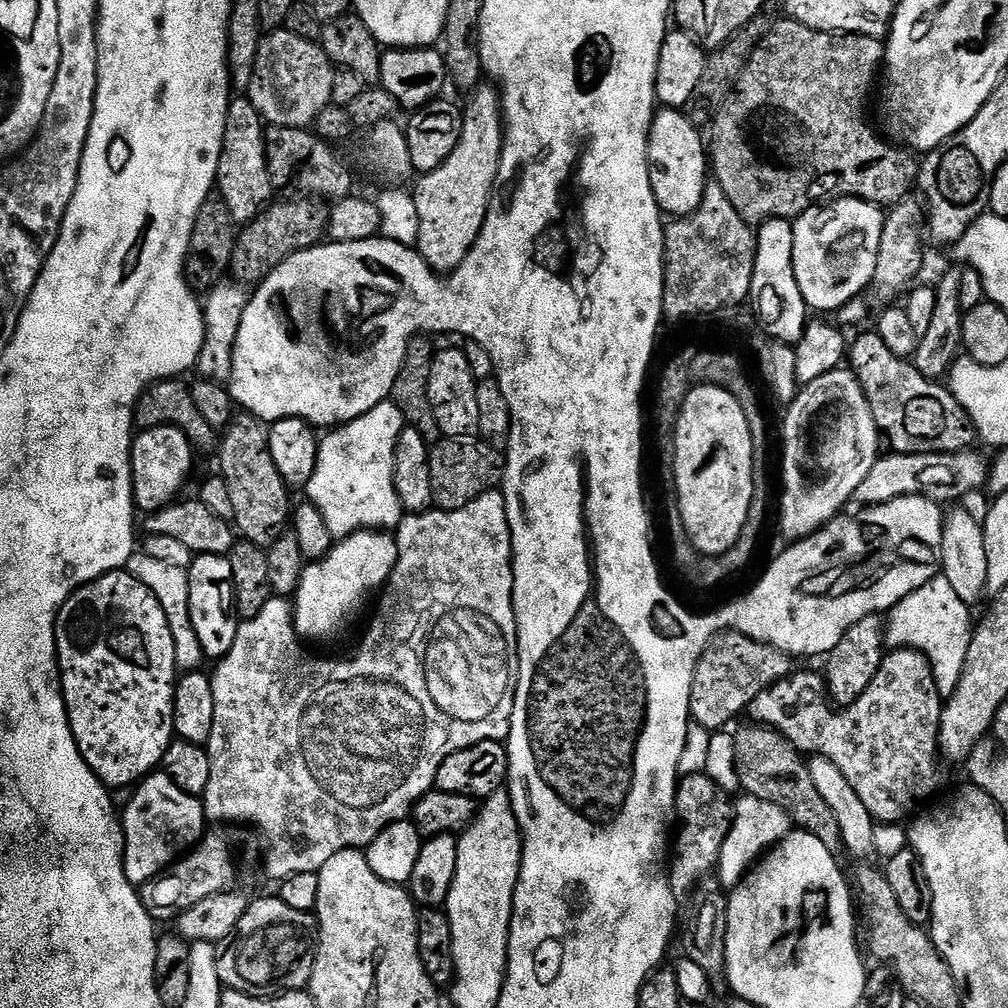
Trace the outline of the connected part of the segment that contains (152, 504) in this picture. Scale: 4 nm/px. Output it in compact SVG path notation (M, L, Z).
M162 424L159 428L145 428L135 433L132 442L132 498L141 513L157 512L181 495L179 492L192 472L192 455L192 443L177 428Z

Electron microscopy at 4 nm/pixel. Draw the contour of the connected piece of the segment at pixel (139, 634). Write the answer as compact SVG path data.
M126 570L107 572L94 582L82 585L77 592L64 603L56 619L56 658L60 661L60 691L64 693L64 705L68 711L68 721L76 739L78 750L84 761L92 768L95 776L109 789L124 790L144 779L153 770L161 767L168 745L174 739L172 719L174 718L174 694L178 669L174 658L174 634L170 634L170 622L166 610L154 598L154 594L145 584L138 582Z

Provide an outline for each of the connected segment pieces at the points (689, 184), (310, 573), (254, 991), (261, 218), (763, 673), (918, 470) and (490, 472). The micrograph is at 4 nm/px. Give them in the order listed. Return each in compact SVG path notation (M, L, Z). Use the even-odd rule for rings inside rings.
M661 107L653 115L648 135L648 169L650 186L661 213L668 218L694 214L702 206L706 186L710 183L710 152L701 129L690 122L678 108Z
M384 530L356 532L353 536L345 536L333 543L332 549L321 560L313 560L307 565L294 593L292 623L296 625L296 635L305 641L332 640L340 636L352 624L352 616L360 612L364 599L373 592L379 593L388 583L390 574L398 562L398 546L395 535Z
M279 898L253 899L249 903L246 914L242 914L242 922L238 922L238 926L234 926L230 935L221 940L218 945L216 965L221 985L224 988L242 990L251 996L289 992L295 988L307 989L314 970L317 939L318 925L312 912L290 910L290 906L286 906L286 902L282 902Z
M312 198L295 199L288 200L285 204L269 203L268 207L237 235L230 269L231 275L237 276L233 276L237 281L259 282L269 276L290 253L298 252L301 248L314 248L325 239L329 209Z
M731 630L712 637L696 667L690 690L691 719L709 730L724 730L739 712L743 713L774 682L794 671L793 657L768 644Z
M976 450L966 452L931 452L930 454L895 454L881 455L876 465L862 478L854 500L857 505L885 504L894 498L903 496L926 496L930 500L960 502L963 496L985 487L988 482L989 461L983 460Z
M467 436L461 440L441 438L430 448L430 482L434 486L434 504L439 511L457 512L462 506L474 502L482 494L499 489L504 482L505 457L501 449L476 436Z

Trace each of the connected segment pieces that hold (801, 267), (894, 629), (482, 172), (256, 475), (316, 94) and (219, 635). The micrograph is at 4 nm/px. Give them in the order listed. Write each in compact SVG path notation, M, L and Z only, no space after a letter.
M851 198L833 199L796 217L792 225L794 278L798 278L798 290L802 290L802 298L813 313L839 313L845 304L861 295L864 287L871 285L878 264L884 217L877 205Z
M938 574L926 586L914 590L902 602L898 602L886 616L884 639L889 649L913 648L918 650L930 662L934 682L941 697L954 694L966 666L966 650L970 650L974 619L969 605L958 598L954 586L942 574Z
M484 82L467 100L468 104L463 105L462 138L458 138L458 146L454 146L450 158L438 170L423 173L414 187L418 206L418 238L414 247L421 261L437 274L453 272L470 254L486 222L504 149L504 113L499 91Z
M251 414L233 416L232 423L219 441L219 452L218 472L230 490L230 499L234 506L234 518L231 523L235 531L251 544L257 544L259 548L271 548L280 536L289 531L294 504L293 501L288 501L288 483L282 478L282 474L278 474L274 458L270 458L270 442L265 421L257 420Z
M272 30L260 41L254 62L254 78L250 78L246 98L269 125L277 128L308 128L314 124L323 108L332 103L336 74L332 59L324 53L317 41L302 38L291 30Z
M196 556L188 567L190 582L190 622L194 626L194 634L198 634L198 642L202 642L202 650L209 661L219 662L234 646L234 638L238 638L238 630L242 623L236 615L236 587L232 585L232 571L227 556Z

